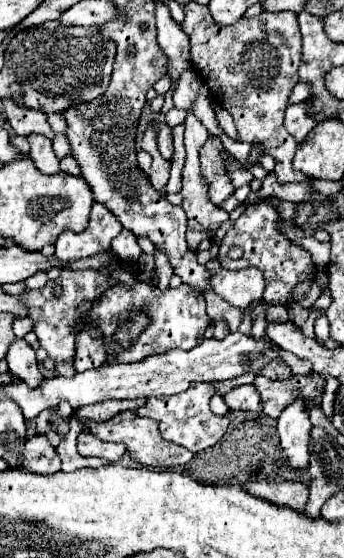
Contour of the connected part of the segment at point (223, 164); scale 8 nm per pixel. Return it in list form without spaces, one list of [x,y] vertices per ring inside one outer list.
[[[209,135],[205,145],[201,145],[199,149],[201,173],[209,185],[209,201],[213,205],[221,205],[235,189],[227,173],[227,161],[223,155],[225,155],[225,147],[221,139],[215,135]]]

